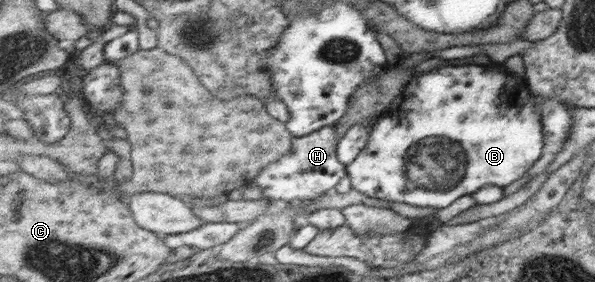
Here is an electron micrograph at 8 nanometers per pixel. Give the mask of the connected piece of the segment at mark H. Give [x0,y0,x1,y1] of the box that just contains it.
[256,126,348,201]

